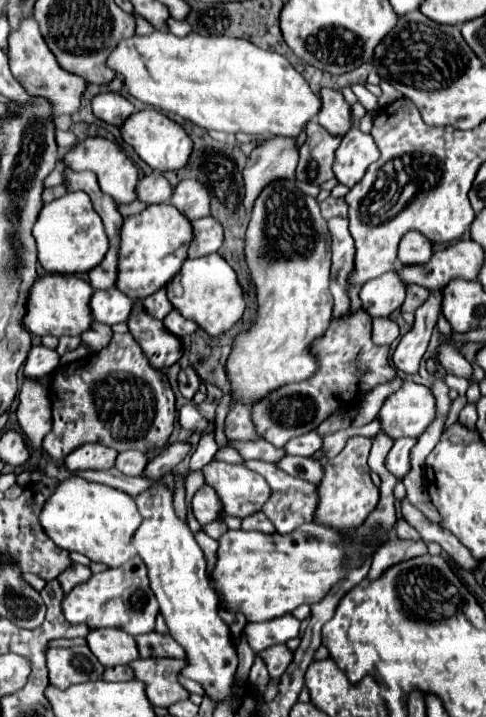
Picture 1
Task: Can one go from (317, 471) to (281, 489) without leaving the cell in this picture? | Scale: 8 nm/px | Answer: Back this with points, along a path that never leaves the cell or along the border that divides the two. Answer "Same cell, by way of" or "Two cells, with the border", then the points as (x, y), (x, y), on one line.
Two cells, with the border (277, 464), (277, 466), (281, 470), (286, 471), (288, 475), (293, 475), (294, 477), (309, 481), (310, 483), (315, 483), (317, 486)

